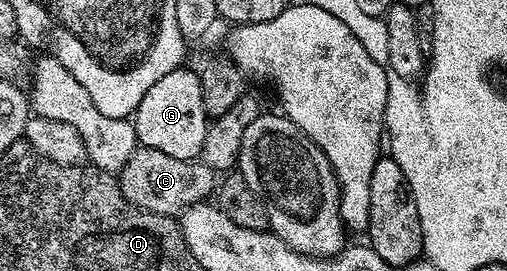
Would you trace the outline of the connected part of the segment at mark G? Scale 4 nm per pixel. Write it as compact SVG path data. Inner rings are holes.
M189 67L168 71L164 79L152 83L144 99L132 114L138 145L152 151L164 151L172 159L201 158L208 118L204 111L204 95L200 95L200 76Z

